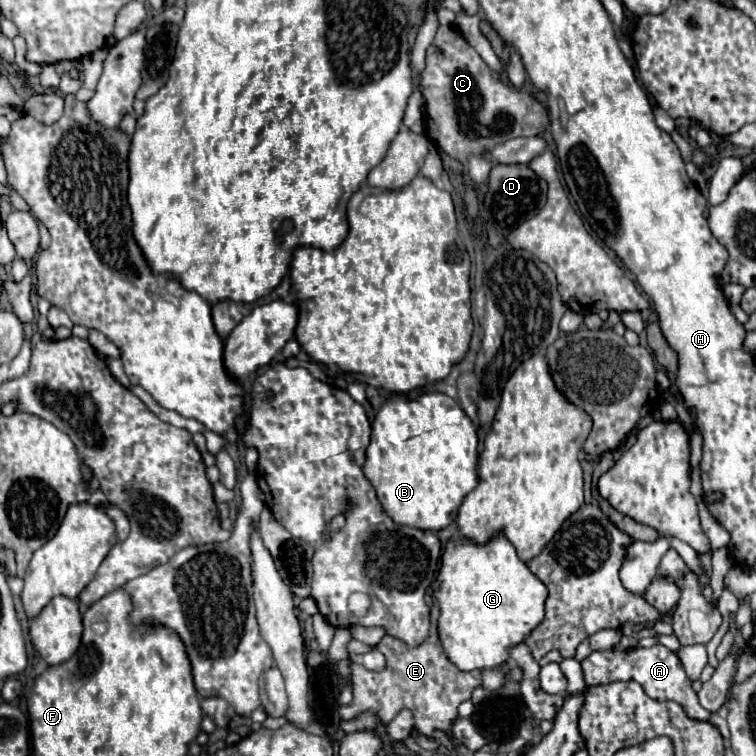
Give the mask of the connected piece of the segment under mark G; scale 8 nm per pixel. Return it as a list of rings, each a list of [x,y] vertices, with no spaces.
[[[504,533],[478,545],[468,537],[446,543],[442,565],[434,583],[434,597],[440,605],[438,633],[448,659],[462,671],[498,669],[508,661],[514,645],[544,619],[546,585],[518,559],[514,545]]]

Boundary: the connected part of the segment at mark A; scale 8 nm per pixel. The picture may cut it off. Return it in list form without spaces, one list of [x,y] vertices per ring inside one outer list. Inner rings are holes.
[[[654,645],[650,649],[644,647],[636,647],[630,651],[604,651],[604,653],[592,653],[590,657],[586,657],[582,661],[582,669],[584,669],[584,679],[586,685],[606,685],[606,683],[614,683],[614,681],[638,681],[642,685],[642,689],[646,691],[648,697],[656,699],[656,701],[676,701],[684,707],[684,711],[688,713],[690,719],[698,719],[698,721],[708,721],[710,719],[710,711],[706,711],[696,697],[696,691],[692,689],[692,681],[688,679],[680,659],[668,651],[664,645]]]

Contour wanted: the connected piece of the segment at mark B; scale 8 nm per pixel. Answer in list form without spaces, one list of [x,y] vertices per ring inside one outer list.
[[[430,391],[420,395],[394,395],[384,401],[372,421],[372,441],[366,449],[364,475],[376,489],[392,521],[416,529],[440,531],[456,521],[464,497],[478,485],[478,433],[456,399]]]

